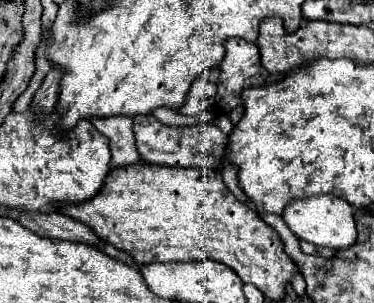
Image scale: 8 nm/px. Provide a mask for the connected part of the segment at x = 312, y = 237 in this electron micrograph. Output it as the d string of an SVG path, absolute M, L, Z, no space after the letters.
M309 196L307 200L295 200L287 206L283 220L287 220L289 228L295 232L297 238L307 240L321 248L341 250L341 248L349 248L357 242L353 208L351 208L351 204L347 204L347 200L337 198L337 196Z

